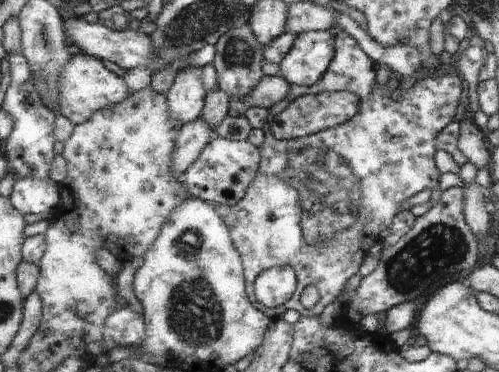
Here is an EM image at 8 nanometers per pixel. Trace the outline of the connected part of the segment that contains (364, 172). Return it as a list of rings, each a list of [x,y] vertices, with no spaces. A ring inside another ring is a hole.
[[[340,29],[332,30],[332,40],[334,45],[333,57],[331,58],[329,68],[327,68],[327,71],[325,74],[323,74],[322,78],[319,78],[319,82],[315,82],[313,86],[309,86],[307,88],[303,86],[290,87],[289,92],[287,92],[287,96],[285,96],[281,102],[277,102],[277,104],[267,109],[267,116],[265,116],[265,120],[263,120],[266,126],[265,128],[260,129],[261,132],[263,132],[263,142],[261,142],[258,147],[259,176],[253,180],[253,184],[251,184],[251,190],[247,192],[246,198],[243,198],[242,202],[239,202],[239,204],[234,206],[215,205],[215,210],[217,210],[219,214],[221,214],[221,218],[227,222],[229,231],[231,232],[231,237],[235,242],[235,247],[238,248],[238,252],[242,255],[242,262],[244,270],[246,271],[246,292],[250,298],[250,302],[253,303],[255,307],[260,308],[266,318],[271,320],[278,319],[280,315],[289,309],[293,309],[295,312],[299,313],[299,317],[319,316],[322,313],[324,306],[331,303],[338,295],[340,295],[345,283],[348,282],[348,279],[354,274],[358,273],[359,266],[368,254],[369,248],[373,244],[380,241],[378,236],[379,232],[385,228],[388,228],[389,224],[391,224],[391,220],[393,220],[393,216],[398,214],[401,202],[405,202],[407,198],[417,194],[421,190],[431,190],[438,187],[440,173],[433,162],[434,152],[437,150],[437,147],[435,146],[435,136],[437,136],[439,132],[442,132],[443,128],[445,128],[449,122],[453,121],[454,116],[456,116],[456,110],[459,108],[459,98],[462,91],[461,79],[455,71],[448,75],[439,75],[436,77],[423,76],[421,80],[417,80],[417,82],[415,82],[415,84],[413,84],[409,90],[405,90],[405,92],[399,92],[399,90],[395,89],[392,93],[387,92],[387,94],[385,94],[385,85],[375,86],[375,63],[373,63],[372,60],[370,60],[361,51],[361,48],[359,48],[359,46],[356,44],[356,41],[349,36],[349,34],[346,34]],[[327,91],[348,91],[353,92],[355,96],[359,96],[359,108],[357,108],[357,112],[355,112],[355,116],[353,116],[351,120],[347,120],[347,122],[343,122],[343,124],[339,124],[339,126],[327,128],[327,130],[321,130],[321,132],[317,132],[317,134],[303,136],[303,138],[283,140],[275,139],[274,136],[270,134],[269,125],[271,120],[273,120],[273,118],[275,118],[275,116],[279,114],[281,110],[285,110],[292,100],[297,100],[299,96],[305,96],[305,94],[311,94],[311,96],[313,96],[313,94],[319,94],[321,92]],[[305,146],[311,146],[311,178],[285,178],[285,170],[287,168],[287,152],[289,152],[289,150],[291,150],[291,152],[295,152],[295,150],[299,150],[299,148],[305,148]],[[301,208],[303,208],[303,210],[307,210],[307,214],[303,214],[303,222],[299,222],[299,212],[301,212]],[[275,266],[289,266],[289,268],[295,272],[297,286],[295,286],[295,292],[293,292],[293,296],[291,296],[291,298],[289,298],[289,300],[287,300],[287,302],[285,302],[282,306],[277,306],[275,309],[262,308],[259,305],[259,300],[257,299],[255,293],[255,282],[263,270]],[[306,286],[313,286],[313,288],[317,290],[319,296],[317,302],[308,309],[303,308],[299,302],[300,294]]]

